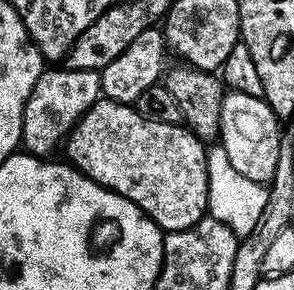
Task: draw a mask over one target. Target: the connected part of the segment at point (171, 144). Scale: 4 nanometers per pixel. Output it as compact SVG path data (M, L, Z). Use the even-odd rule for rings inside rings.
M107 98L97 100L94 106L90 106L84 115L80 117L80 121L71 132L68 133L66 141L66 149L68 148L67 163L76 168L82 174L86 174L94 182L98 182L103 188L108 188L112 192L116 192L122 198L126 198L130 202L134 202L134 206L138 206L156 225L165 233L177 232L178 230L186 230L190 226L194 226L198 221L203 220L208 210L208 148L205 141L199 140L188 128L183 124L171 124L170 122L150 122L150 118L142 118L142 114L138 114L135 107L130 104L119 104Z

